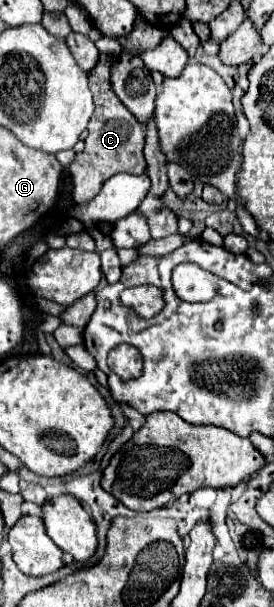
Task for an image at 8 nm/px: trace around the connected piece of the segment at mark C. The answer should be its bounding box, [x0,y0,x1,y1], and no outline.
[69,54,145,204]

